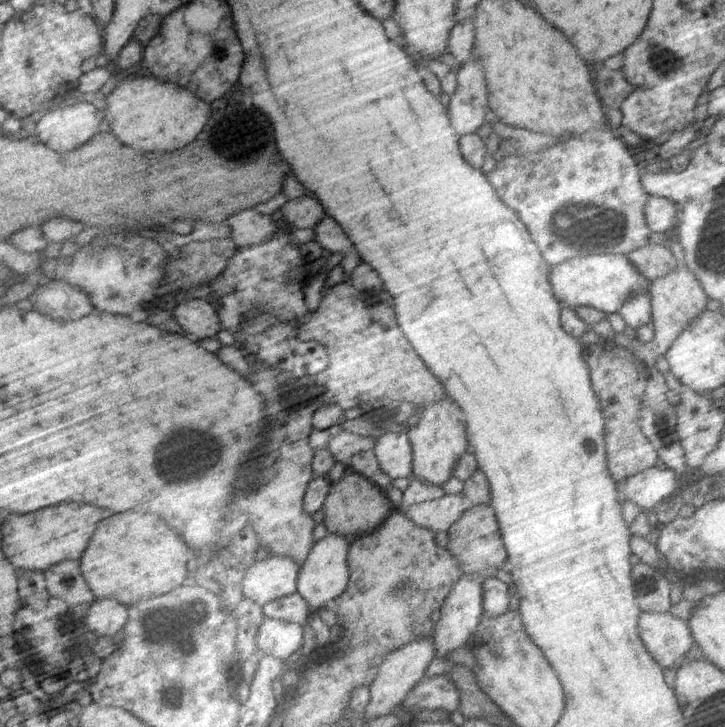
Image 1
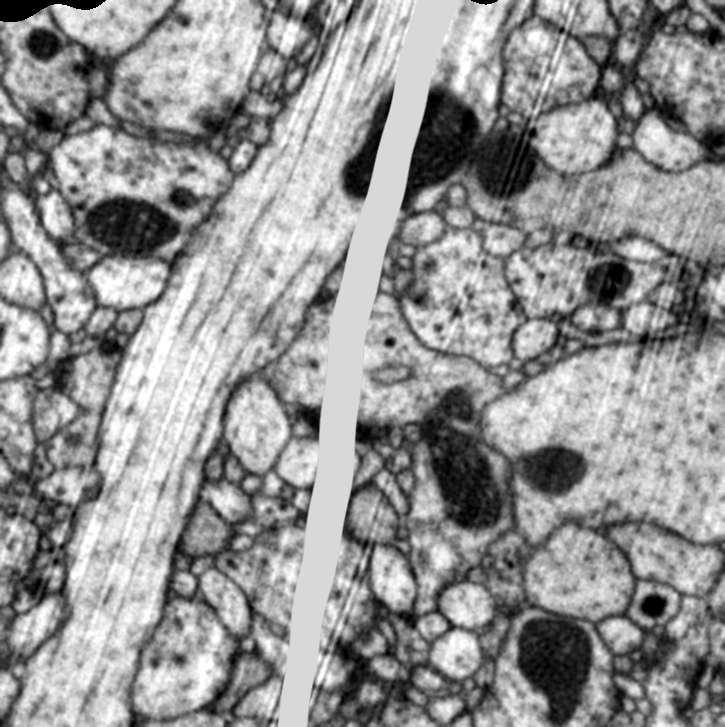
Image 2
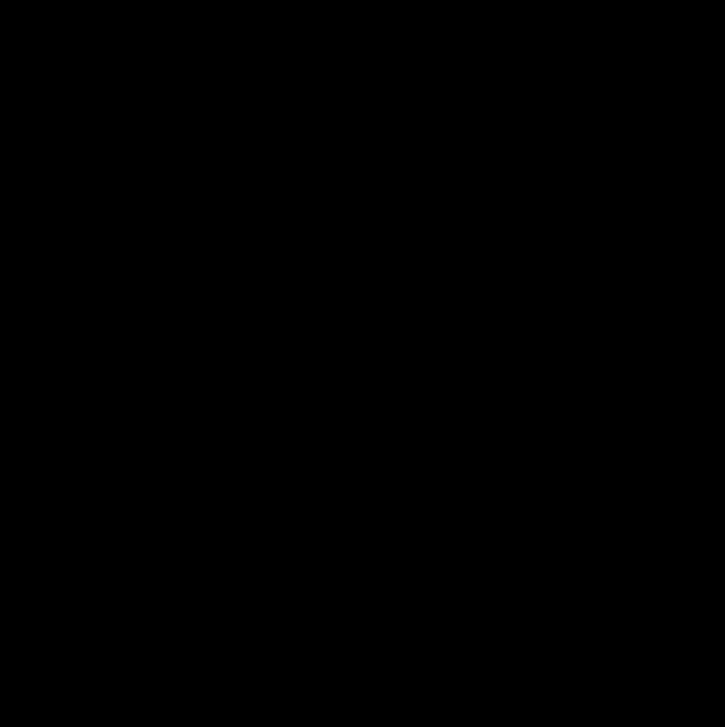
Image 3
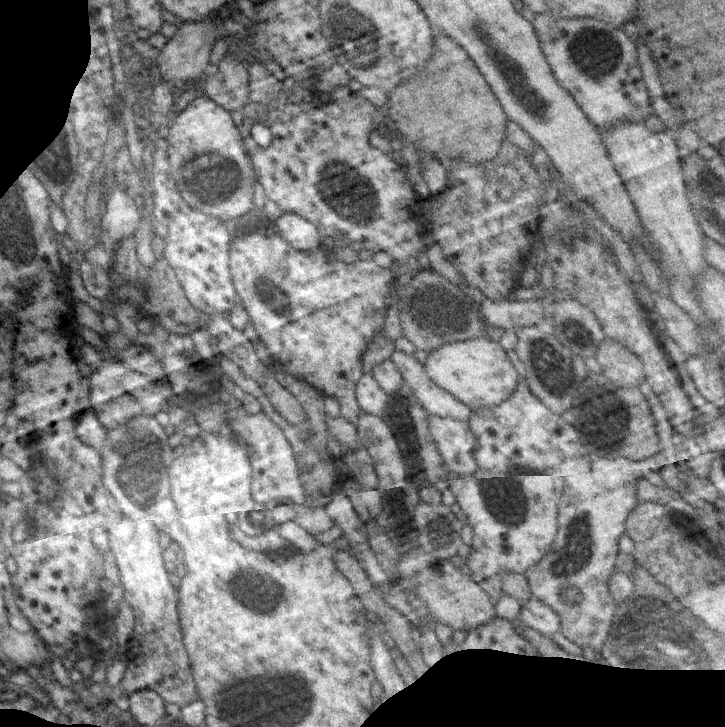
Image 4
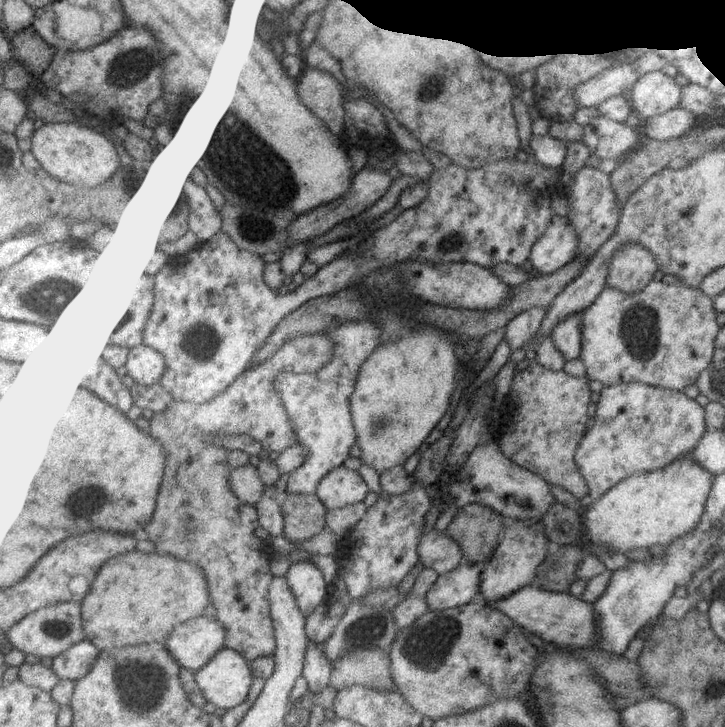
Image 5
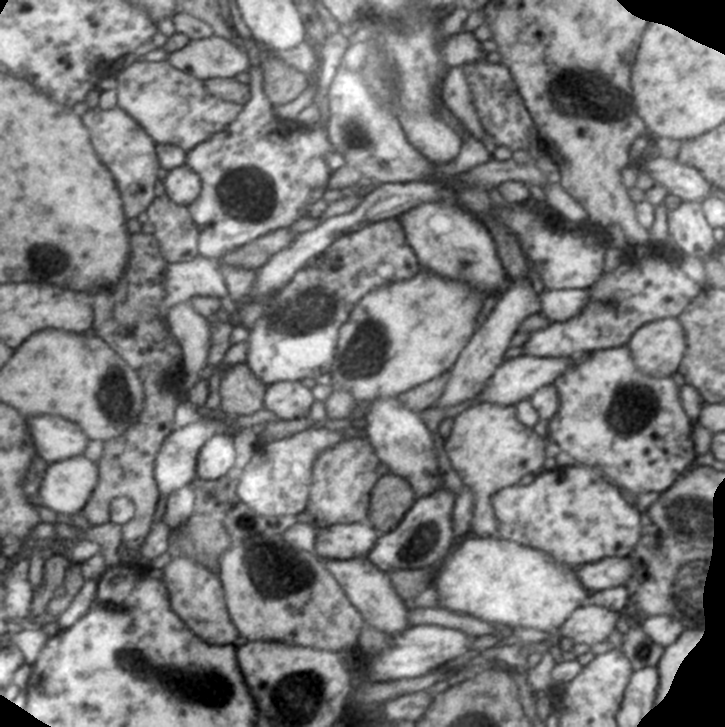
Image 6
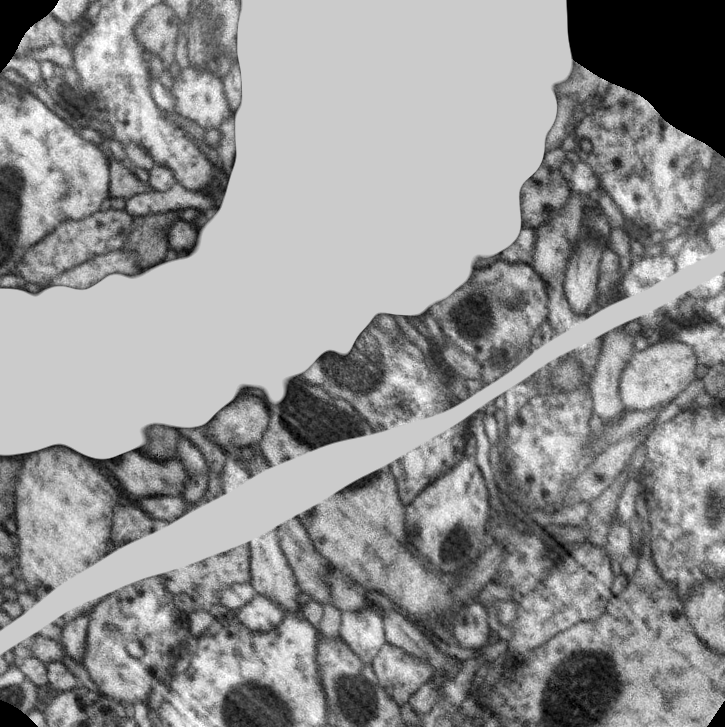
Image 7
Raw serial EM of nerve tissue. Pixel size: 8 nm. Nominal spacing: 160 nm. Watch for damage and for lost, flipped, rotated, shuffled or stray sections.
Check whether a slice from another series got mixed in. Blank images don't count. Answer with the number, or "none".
4

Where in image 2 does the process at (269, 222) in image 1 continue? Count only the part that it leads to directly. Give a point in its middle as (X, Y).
(498, 241)

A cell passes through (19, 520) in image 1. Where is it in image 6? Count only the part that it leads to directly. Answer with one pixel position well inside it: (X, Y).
(14, 313)

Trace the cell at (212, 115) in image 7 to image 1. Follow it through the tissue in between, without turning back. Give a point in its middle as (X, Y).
(278, 639)

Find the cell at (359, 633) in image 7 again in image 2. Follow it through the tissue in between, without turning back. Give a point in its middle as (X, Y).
(54, 213)

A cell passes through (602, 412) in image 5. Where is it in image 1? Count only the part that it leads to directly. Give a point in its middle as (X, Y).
(699, 427)

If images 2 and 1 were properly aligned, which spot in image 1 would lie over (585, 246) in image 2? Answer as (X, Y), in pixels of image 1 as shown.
(145, 223)

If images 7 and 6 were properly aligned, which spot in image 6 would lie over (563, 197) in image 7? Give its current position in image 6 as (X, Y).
(125, 108)

